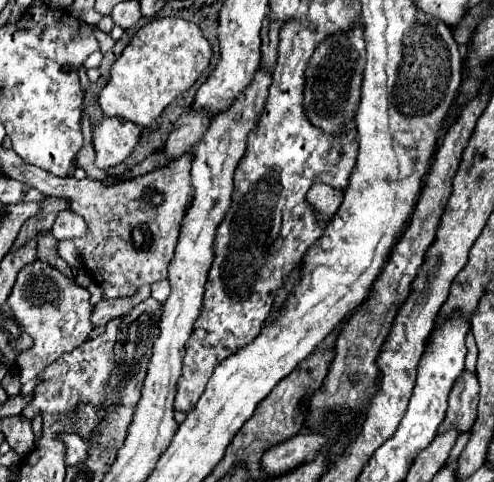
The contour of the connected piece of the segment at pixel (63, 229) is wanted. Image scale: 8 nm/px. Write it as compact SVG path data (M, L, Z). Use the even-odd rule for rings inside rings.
M66 209L60 211L54 227L52 227L52 235L62 241L62 239L72 239L72 237L86 237L88 235L88 227L84 223L84 219L80 215L76 215L74 211Z

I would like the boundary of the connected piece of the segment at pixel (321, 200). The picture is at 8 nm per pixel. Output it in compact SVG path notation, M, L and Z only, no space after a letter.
M314 183L308 191L308 201L316 207L320 219L332 219L342 203L342 191L324 183Z

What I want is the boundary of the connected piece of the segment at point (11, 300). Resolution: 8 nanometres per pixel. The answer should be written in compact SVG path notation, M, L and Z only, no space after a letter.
M42 259L32 261L18 273L16 285L8 297L8 307L14 311L20 327L26 329L26 333L34 339L30 351L20 351L20 355L16 357L20 383L38 377L42 369L46 369L64 353L70 353L72 349L82 345L92 333L92 303L88 289L62 275L62 271L58 271L56 267L42 263Z

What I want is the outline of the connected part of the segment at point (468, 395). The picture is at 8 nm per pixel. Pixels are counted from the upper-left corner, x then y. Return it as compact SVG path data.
M464 369L450 391L448 411L440 431L446 431L448 427L458 427L460 431L468 431L476 419L476 407L478 407L478 379L476 375Z

